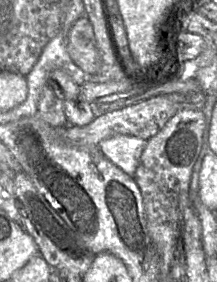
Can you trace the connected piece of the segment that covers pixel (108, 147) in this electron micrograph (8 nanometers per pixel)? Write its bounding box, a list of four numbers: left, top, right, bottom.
[98,134,147,177]

